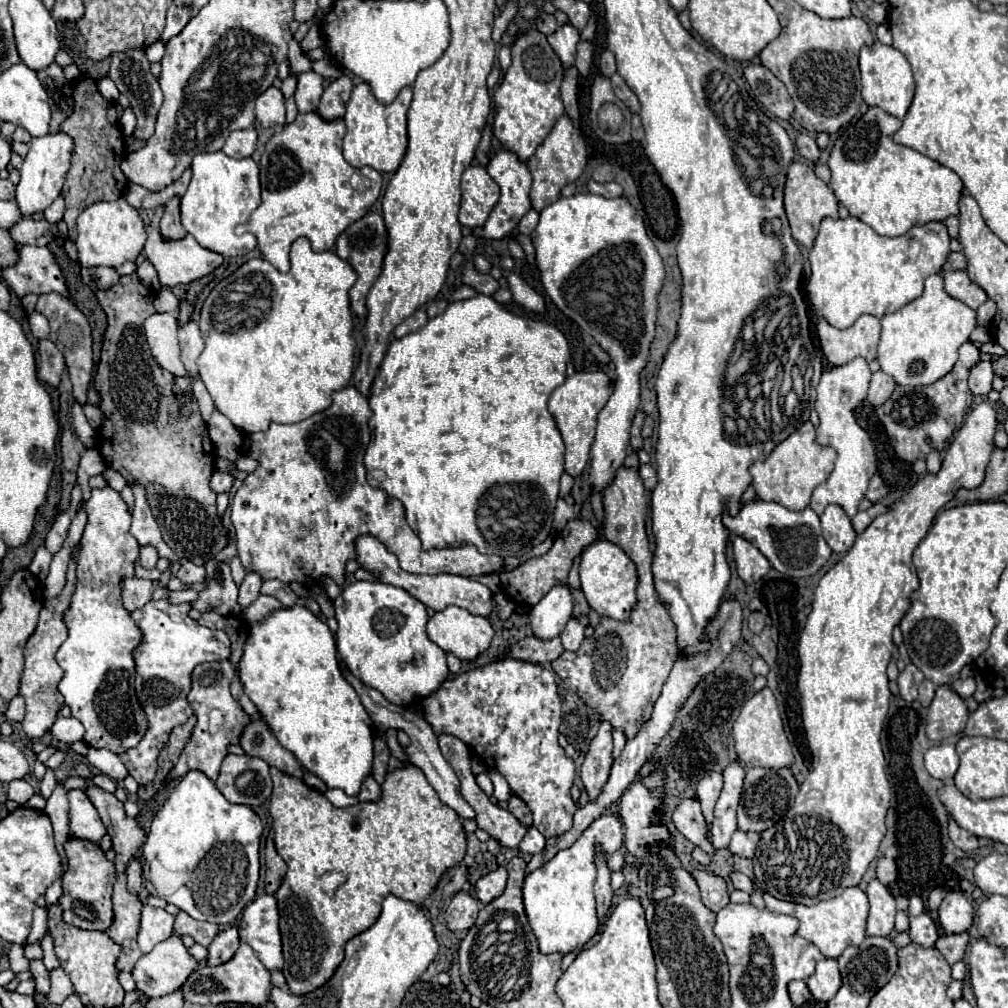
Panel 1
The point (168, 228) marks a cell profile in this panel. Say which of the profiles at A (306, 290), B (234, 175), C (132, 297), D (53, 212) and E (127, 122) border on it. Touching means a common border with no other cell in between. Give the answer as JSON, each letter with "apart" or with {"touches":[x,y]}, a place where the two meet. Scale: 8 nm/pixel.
{"A":"apart","B":{"touches":[180,216]},"C":"apart","D":"apart","E":"apart"}

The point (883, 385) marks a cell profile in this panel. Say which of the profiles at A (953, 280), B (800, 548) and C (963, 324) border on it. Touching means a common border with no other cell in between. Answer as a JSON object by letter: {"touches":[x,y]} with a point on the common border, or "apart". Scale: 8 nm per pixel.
{"A":"apart","B":"apart","C":{"touches":[890,376]}}

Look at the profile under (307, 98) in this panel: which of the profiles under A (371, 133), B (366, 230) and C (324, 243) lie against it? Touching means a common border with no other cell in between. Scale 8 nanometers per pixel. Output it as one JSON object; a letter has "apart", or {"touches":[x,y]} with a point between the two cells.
{"A":"apart","B":"apart","C":{"touches":[307,113]}}

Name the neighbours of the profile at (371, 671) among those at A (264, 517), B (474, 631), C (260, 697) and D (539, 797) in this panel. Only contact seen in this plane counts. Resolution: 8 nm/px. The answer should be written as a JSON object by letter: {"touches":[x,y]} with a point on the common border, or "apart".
{"A":{"touches":[333,609]},"B":{"touches":[430,639]},"C":{"touches":[336,647]},"D":{"touches":[434,692]}}

